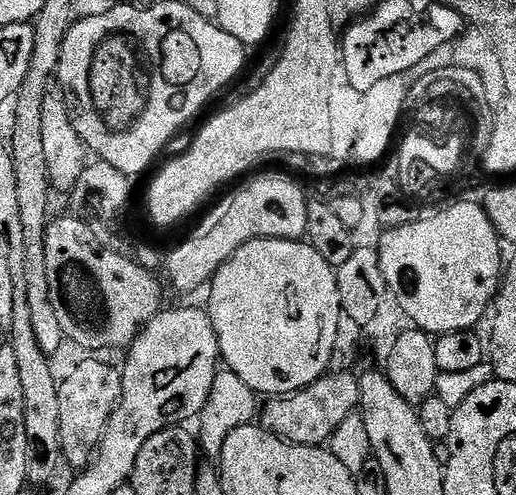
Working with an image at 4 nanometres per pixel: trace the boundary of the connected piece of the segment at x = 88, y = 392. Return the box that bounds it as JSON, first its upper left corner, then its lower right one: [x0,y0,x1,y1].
[57,358,122,470]

